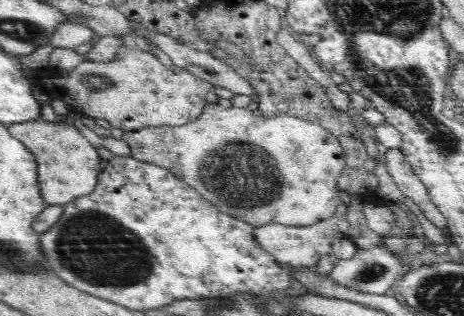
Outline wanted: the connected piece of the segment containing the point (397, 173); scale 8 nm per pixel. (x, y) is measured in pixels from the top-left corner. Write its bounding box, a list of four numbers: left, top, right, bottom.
[385,149,447,233]

